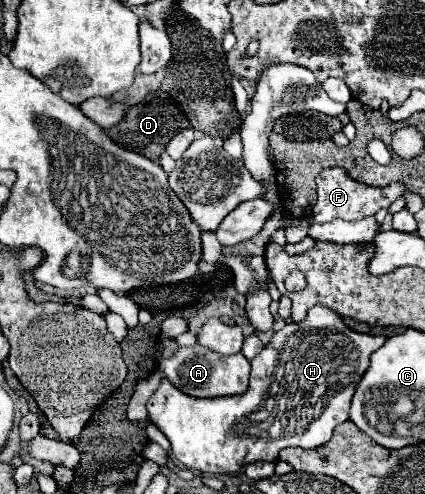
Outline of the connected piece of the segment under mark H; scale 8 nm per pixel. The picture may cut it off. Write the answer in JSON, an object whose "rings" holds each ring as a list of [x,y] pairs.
{"rings":[[[321,304],[313,306],[303,322],[287,324],[283,330],[275,332],[271,342],[255,356],[255,360],[251,360],[247,392],[225,398],[191,398],[179,392],[171,382],[163,380],[147,404],[149,420],[171,440],[173,454],[185,468],[207,474],[235,474],[257,460],[275,462],[279,452],[287,446],[317,448],[331,440],[335,426],[349,418],[351,398],[355,386],[369,368],[369,356],[383,342],[385,336],[361,334],[347,328],[341,314],[333,308]]]}

